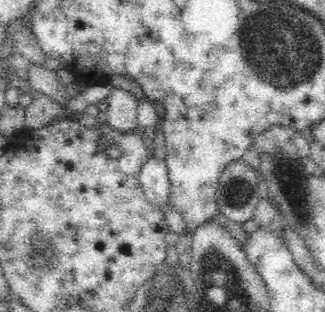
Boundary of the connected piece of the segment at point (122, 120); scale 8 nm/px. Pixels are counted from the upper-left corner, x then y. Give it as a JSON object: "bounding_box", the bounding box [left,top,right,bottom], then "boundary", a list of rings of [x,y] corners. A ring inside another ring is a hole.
{"bounding_box":[105,88,139,134],"boundary":[[[113,88],[107,96],[107,112],[105,112],[105,120],[111,122],[111,126],[115,126],[117,130],[121,130],[123,134],[127,134],[129,130],[137,130],[137,108],[139,102],[129,90],[125,88]]]}

